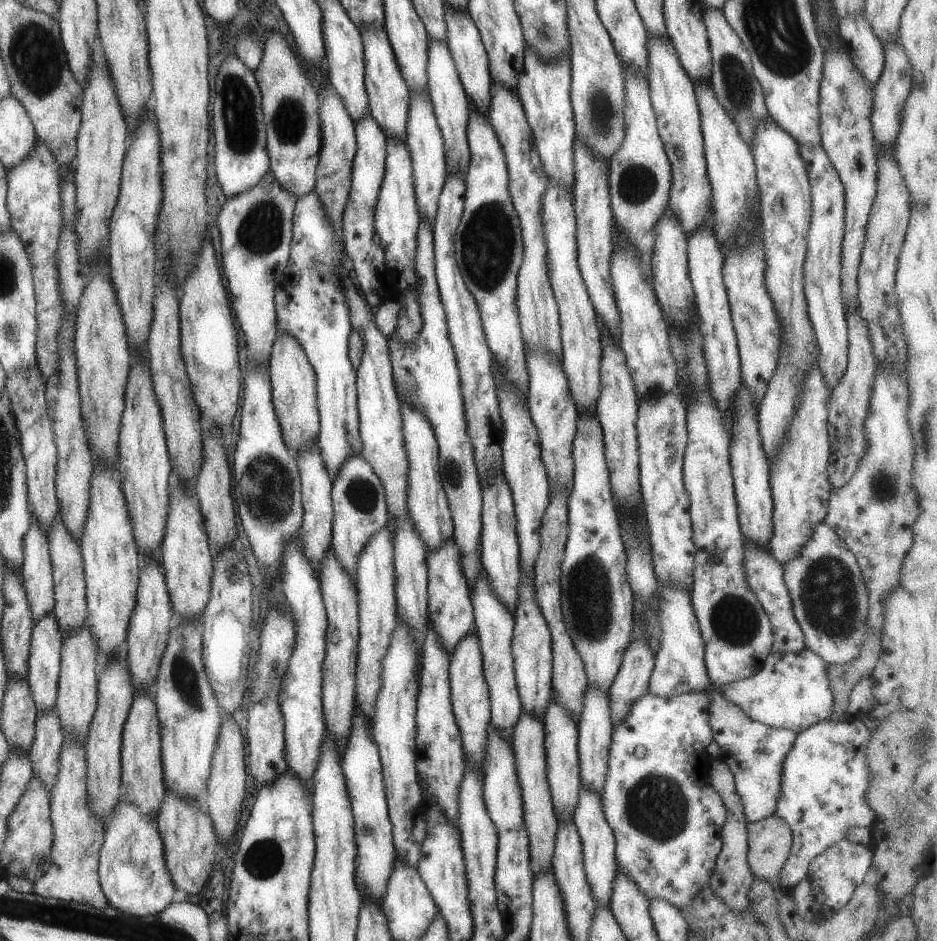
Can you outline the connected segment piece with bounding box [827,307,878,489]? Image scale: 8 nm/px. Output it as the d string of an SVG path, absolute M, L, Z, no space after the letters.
M845 309L848 361L845 372L828 398L827 432L829 441L828 481L831 489L841 488L852 476L865 452L864 422L868 412L870 389L878 366L870 343L867 327L855 309Z

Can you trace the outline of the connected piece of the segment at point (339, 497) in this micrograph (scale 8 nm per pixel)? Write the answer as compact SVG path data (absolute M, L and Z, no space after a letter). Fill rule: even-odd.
M353 455L346 459L337 471L332 482L330 492L332 504L332 539L330 548L341 565L341 568L348 574L351 581L355 581L356 588L356 562L358 554L371 535L374 535L381 527L385 526L388 520L384 490L381 480L373 472L371 465L363 460L361 455Z

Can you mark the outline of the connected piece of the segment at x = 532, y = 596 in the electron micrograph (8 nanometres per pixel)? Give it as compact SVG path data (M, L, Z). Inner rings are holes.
M520 569L519 574L520 583L517 587L518 597L513 614L514 625L510 642L514 679L522 708L541 720L552 692L551 637L536 603L536 586L532 578L532 571L527 573Z

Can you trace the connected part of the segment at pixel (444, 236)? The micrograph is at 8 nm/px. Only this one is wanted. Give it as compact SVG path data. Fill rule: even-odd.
M446 166L446 179L437 199L438 207L432 224L432 239L439 298L443 305L448 339L455 353L460 376L466 433L471 441L478 478L483 481L484 478L487 479L490 476L492 471L496 470L496 467L502 468L502 450L499 446L503 430L492 374L492 352L486 343L476 302L463 282L453 252L453 235L464 207L464 174L462 171L453 171Z

